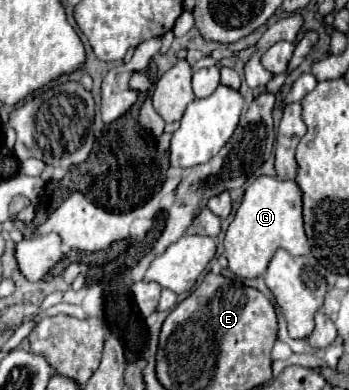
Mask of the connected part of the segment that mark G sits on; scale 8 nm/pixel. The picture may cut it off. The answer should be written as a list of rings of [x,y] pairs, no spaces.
[[[275,177],[255,179],[235,213],[233,223],[225,233],[225,257],[229,269],[239,277],[261,277],[277,249],[285,249],[293,257],[309,253],[309,241],[303,229],[303,193],[295,181],[279,181]]]

